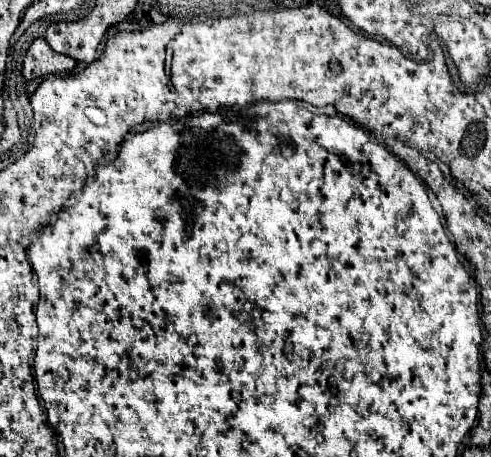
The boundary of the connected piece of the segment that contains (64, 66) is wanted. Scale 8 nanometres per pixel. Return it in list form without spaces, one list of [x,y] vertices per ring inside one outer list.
[[[36,38],[26,52],[22,74],[26,80],[34,80],[34,78],[48,76],[48,74],[70,72],[74,66],[76,66],[76,60],[50,50],[44,38]]]

